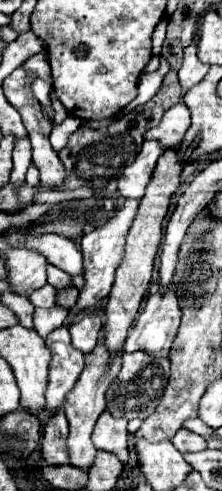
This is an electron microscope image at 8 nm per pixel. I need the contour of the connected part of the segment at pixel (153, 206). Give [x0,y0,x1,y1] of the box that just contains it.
[105,149,185,355]

